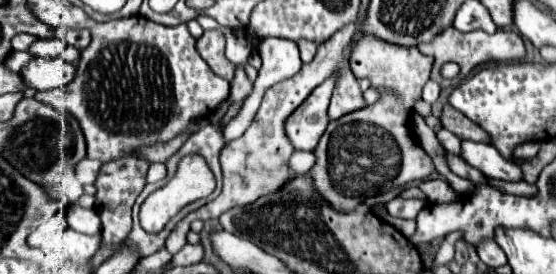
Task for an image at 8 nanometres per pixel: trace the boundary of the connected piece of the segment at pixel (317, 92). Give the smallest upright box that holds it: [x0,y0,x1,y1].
[285,71,339,151]

